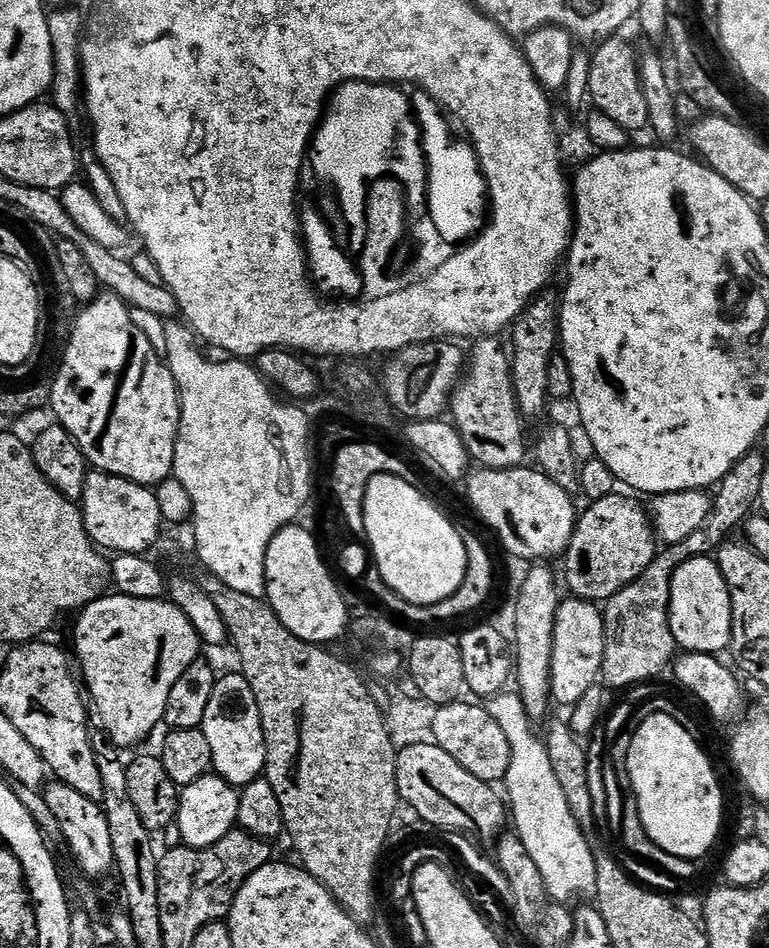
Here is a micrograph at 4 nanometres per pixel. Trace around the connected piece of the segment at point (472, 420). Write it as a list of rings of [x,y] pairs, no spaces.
[[[480,338],[470,348],[470,359],[466,371],[450,401],[450,416],[460,437],[468,448],[468,455],[477,465],[485,469],[519,468],[524,460],[524,428],[519,408],[516,406],[516,392],[512,388],[512,361],[509,353],[499,344],[496,338]]]

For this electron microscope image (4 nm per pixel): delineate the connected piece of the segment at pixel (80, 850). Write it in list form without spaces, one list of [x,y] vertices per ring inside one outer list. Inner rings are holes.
[[[52,782],[43,789],[42,804],[50,815],[56,819],[62,835],[68,839],[68,848],[80,868],[88,876],[104,876],[112,872],[115,865],[113,843],[111,842],[109,823],[103,807],[97,801],[78,794],[70,786]],[[52,784],[52,785],[51,785]]]

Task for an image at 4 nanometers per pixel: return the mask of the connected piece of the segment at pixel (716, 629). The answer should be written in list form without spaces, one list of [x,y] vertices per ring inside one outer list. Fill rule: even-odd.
[[[711,555],[678,566],[668,589],[668,621],[677,645],[686,652],[724,654],[732,643],[732,595],[719,564]]]

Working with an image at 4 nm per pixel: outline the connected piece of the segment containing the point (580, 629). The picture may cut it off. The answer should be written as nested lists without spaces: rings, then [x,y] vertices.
[[[573,596],[561,601],[555,616],[552,647],[551,697],[555,703],[573,707],[599,681],[606,631],[605,617],[595,603]]]

